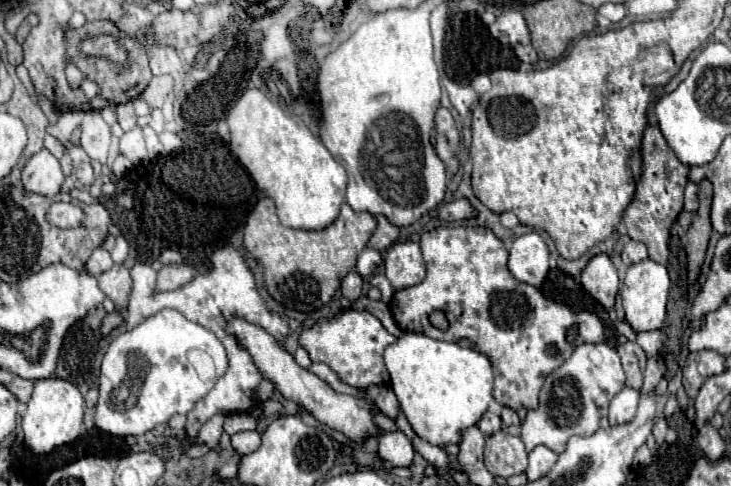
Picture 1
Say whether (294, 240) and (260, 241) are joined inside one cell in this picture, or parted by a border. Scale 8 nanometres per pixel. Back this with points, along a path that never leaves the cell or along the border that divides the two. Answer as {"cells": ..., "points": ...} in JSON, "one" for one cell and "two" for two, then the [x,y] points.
{"cells":"one","points":[[271,252]]}

